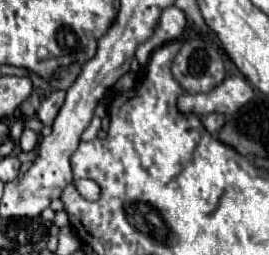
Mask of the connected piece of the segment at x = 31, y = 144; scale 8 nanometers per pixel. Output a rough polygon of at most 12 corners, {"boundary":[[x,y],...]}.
{"boundary":[[24,129],[20,149],[34,151],[40,139],[38,133]]}

